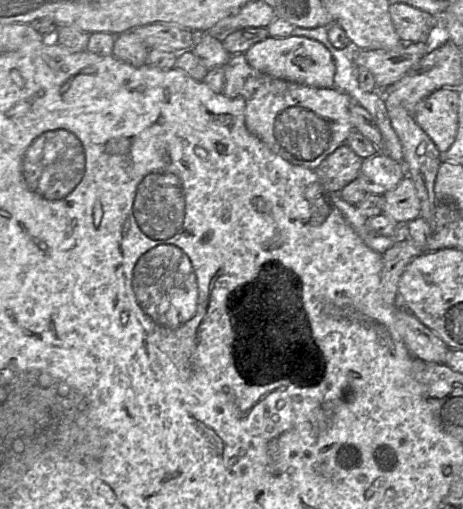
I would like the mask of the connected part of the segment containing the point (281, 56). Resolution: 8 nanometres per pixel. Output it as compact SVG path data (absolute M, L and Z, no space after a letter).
M268 36L244 54L252 68L275 78L317 88L334 87L336 67L333 57L326 46L317 40L300 36Z

